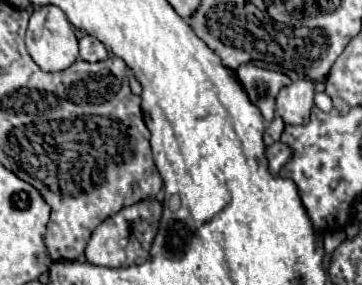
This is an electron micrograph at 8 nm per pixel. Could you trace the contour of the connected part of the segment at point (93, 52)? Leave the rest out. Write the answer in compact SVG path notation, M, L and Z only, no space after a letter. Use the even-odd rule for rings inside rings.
M86 34L80 38L80 58L86 62L102 62L108 58L108 50L98 38Z

